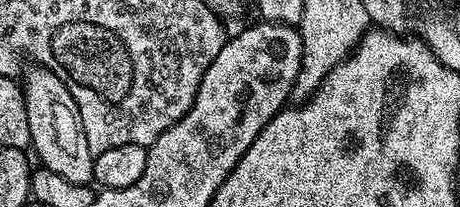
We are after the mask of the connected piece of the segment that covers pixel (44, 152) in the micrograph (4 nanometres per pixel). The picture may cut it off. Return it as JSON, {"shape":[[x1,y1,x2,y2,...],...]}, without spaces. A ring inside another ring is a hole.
{"shape":[[34,64,31,67,24,74,24,89,32,150,38,153,38,158,42,161,39,163,45,169,56,172,56,176,64,176,64,180,72,180,74,184,93,183,95,154,88,148,82,117,76,100,72,100,72,92,68,92,60,76,56,76,45,66]]}

